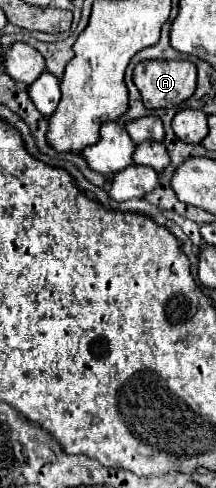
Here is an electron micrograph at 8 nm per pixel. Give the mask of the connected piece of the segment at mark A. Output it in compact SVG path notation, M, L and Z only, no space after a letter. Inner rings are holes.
M143 61L133 71L133 81L147 109L173 109L185 103L197 85L197 67L189 61Z

